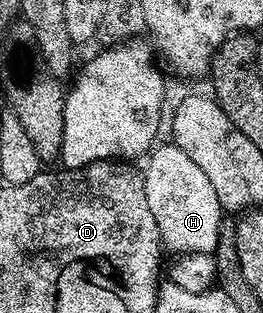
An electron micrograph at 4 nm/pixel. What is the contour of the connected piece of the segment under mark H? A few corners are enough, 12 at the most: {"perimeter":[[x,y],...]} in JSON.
{"perimeter":[[175,145],[142,174],[160,242],[215,252],[222,208]]}

